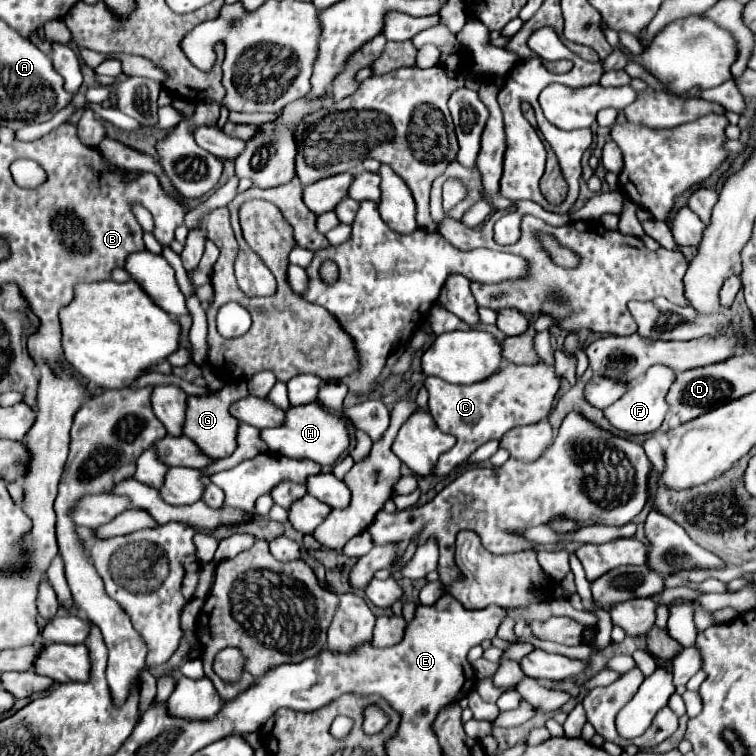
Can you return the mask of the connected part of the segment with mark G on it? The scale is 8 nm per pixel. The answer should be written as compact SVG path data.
M238 379L232 381L228 385L224 385L220 389L218 395L212 397L188 397L186 399L186 421L182 425L182 433L192 439L194 443L198 443L198 447L202 447L202 451L206 451L206 455L214 455L214 459L224 459L230 457L232 451L236 449L236 429L238 429L238 421L228 413L228 407L246 397L248 389L246 389L246 381Z

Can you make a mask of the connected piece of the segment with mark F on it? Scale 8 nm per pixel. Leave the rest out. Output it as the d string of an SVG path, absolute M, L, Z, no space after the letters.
M654 365L646 371L646 375L642 377L642 381L638 381L634 387L630 387L626 391L626 395L622 395L622 399L618 399L616 403L612 403L610 407L604 409L604 417L608 419L608 423L626 433L628 437L636 437L636 435L650 435L654 433L662 421L664 421L664 415L668 411L668 405L664 401L672 381L674 381L676 373L668 367L662 367L662 365Z

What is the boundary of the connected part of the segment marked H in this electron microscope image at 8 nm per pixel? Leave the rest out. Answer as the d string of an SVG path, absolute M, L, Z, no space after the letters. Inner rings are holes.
M306 403L298 407L290 407L286 411L286 423L282 427L260 431L262 441L266 443L268 451L286 455L286 457L306 457L320 465L332 465L348 447L348 429L342 417L322 411L316 403Z

